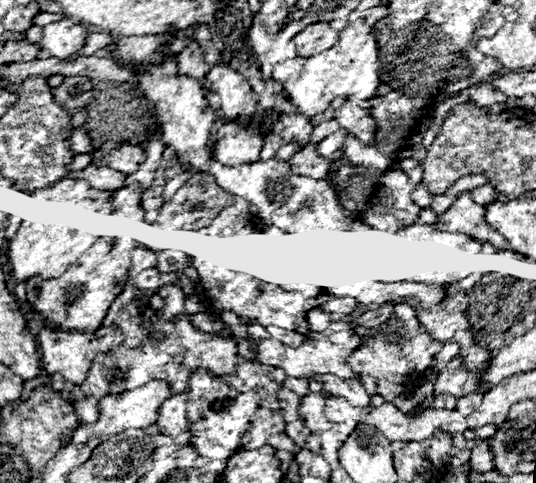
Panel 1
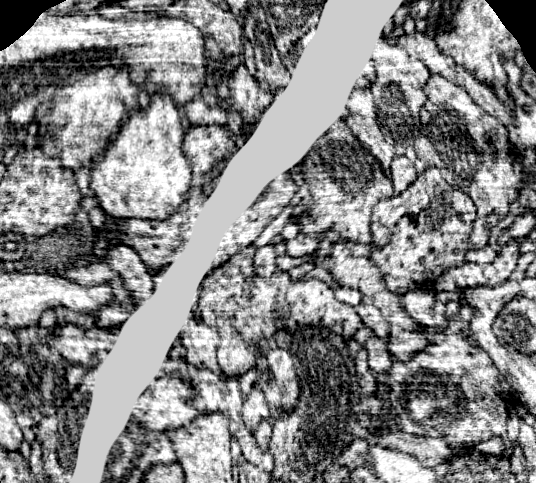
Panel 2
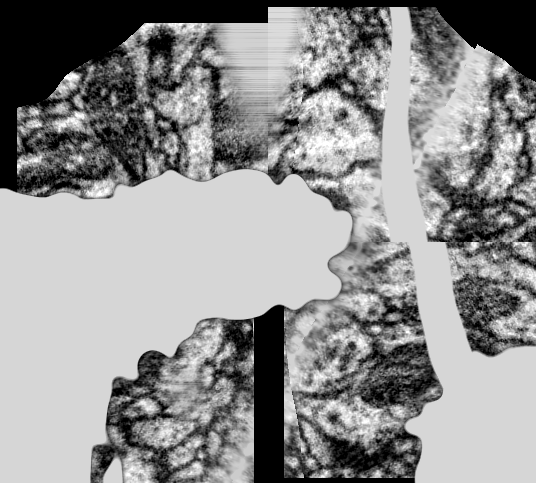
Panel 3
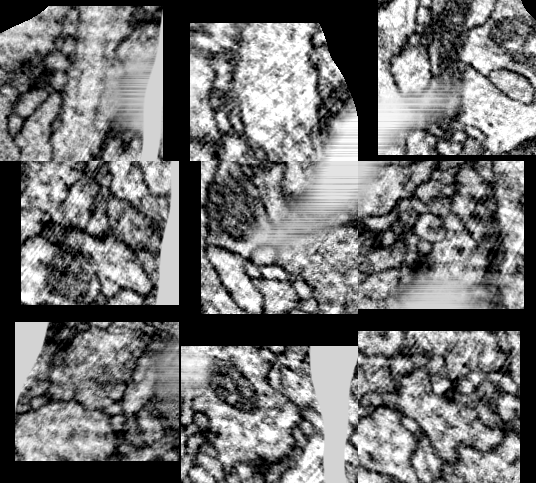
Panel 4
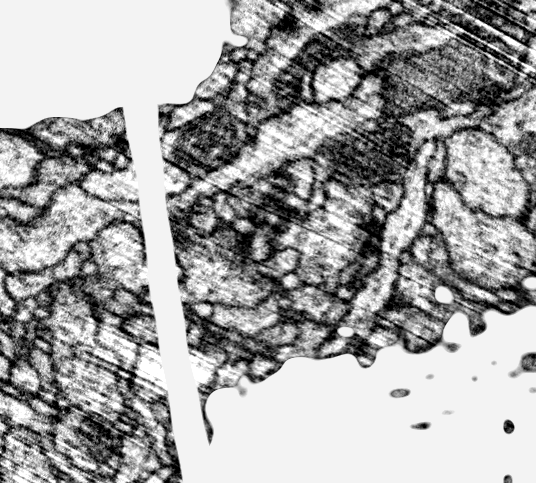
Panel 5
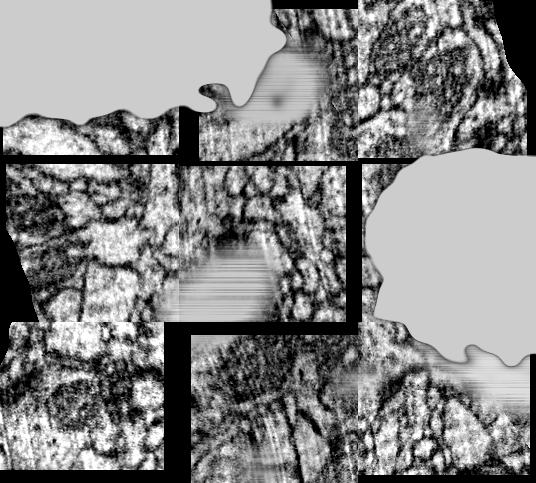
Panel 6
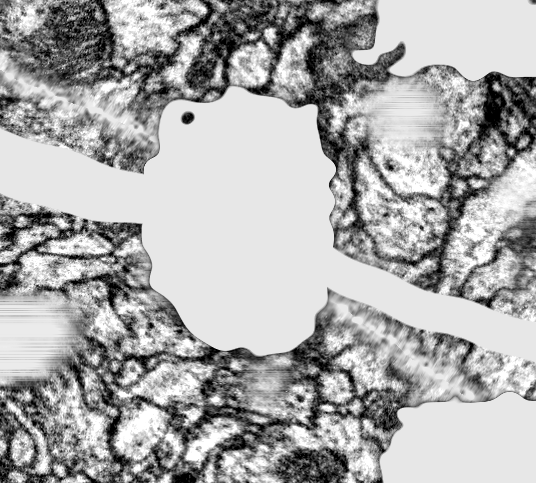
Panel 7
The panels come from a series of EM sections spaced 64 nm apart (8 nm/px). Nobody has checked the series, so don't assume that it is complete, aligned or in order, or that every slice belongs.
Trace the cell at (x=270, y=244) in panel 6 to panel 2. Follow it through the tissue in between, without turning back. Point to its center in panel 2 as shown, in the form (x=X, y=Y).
(x=241, y=307)

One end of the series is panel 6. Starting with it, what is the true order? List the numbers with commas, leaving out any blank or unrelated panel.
6, 2, 3, 1, 4, 7, 5

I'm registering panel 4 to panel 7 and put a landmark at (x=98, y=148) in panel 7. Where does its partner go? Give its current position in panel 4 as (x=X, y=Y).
(x=289, y=250)

